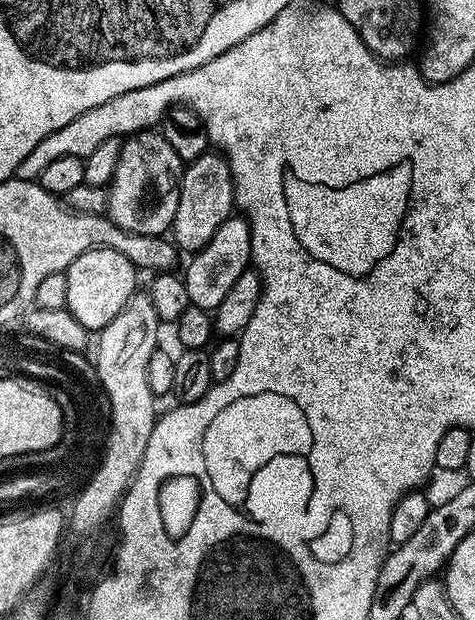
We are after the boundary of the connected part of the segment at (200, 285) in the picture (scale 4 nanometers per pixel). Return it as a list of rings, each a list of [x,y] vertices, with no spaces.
[[[231,216],[227,220],[223,220],[223,224],[219,224],[215,236],[211,236],[211,240],[207,240],[207,244],[203,249],[196,251],[190,258],[193,259],[190,260],[189,267],[183,270],[189,305],[198,306],[210,312],[216,311],[217,306],[223,304],[223,296],[227,296],[231,284],[235,284],[235,280],[239,280],[239,276],[243,276],[243,272],[250,269],[251,228],[249,227],[249,221],[243,216]]]

